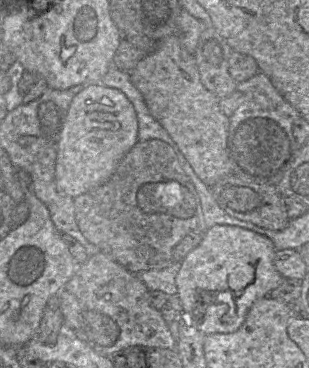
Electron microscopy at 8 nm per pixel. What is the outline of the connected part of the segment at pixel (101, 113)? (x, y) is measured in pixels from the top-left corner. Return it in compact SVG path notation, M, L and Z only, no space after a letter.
M102 84L88 85L70 103L57 140L56 188L76 198L106 183L131 148L138 142L138 120L132 103L120 90Z

